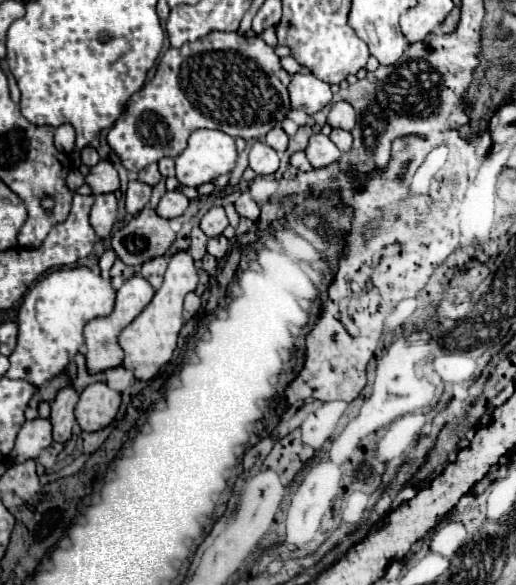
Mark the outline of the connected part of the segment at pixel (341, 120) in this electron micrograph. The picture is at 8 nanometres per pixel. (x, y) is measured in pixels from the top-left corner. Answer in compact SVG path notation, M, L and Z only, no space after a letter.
M346 101L334 103L332 109L330 109L330 113L328 113L328 123L332 127L340 127L344 131L352 131L356 121L358 121L356 109L350 103L346 103Z

